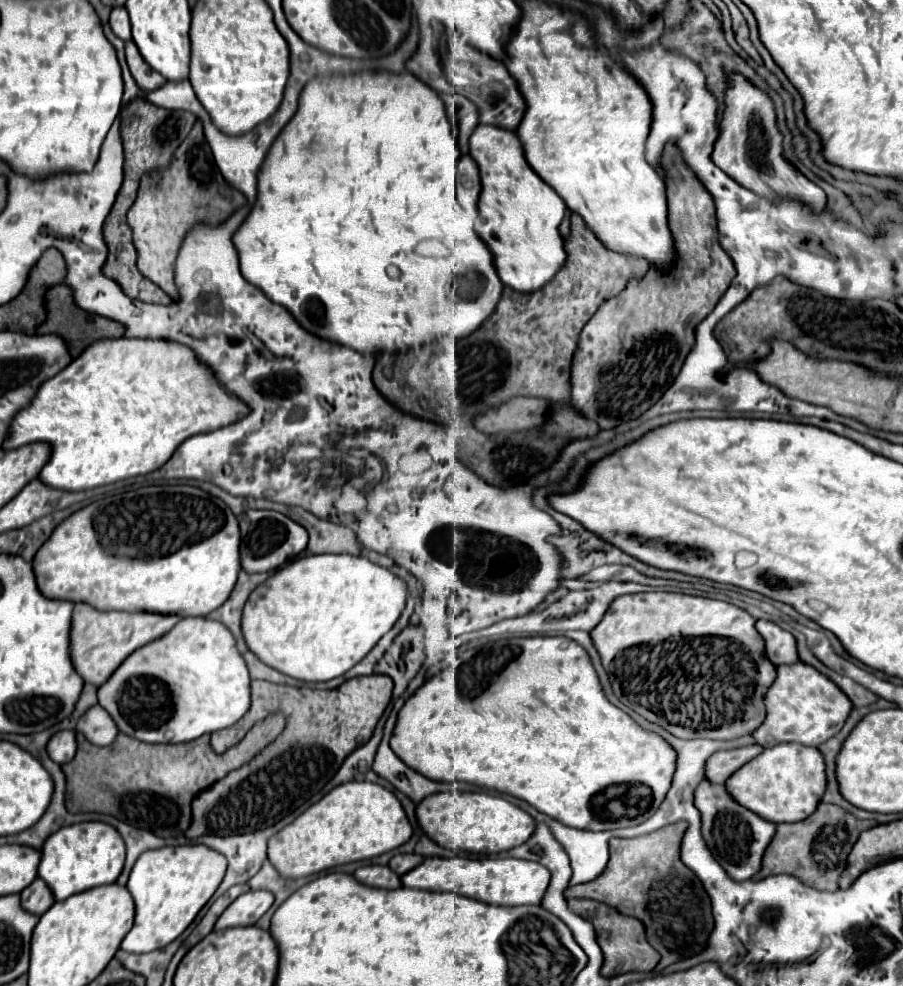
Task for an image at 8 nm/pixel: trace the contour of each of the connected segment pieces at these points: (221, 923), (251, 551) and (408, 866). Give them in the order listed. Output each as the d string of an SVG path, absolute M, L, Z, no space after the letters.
M250 890L238 896L218 918L214 930L224 930L232 926L252 926L256 920L272 906L274 896L266 890Z
M246 510L238 516L242 532L242 570L246 572L270 572L296 558L306 550L308 532L288 516L274 510Z
M396 854L392 860L390 860L390 868L394 868L394 872L398 872L398 876L410 872L412 868L416 868L424 858L420 854Z

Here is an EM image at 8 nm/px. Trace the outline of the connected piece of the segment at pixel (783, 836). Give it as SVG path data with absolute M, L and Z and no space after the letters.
M822 802L804 822L778 826L776 836L762 858L762 870L754 876L754 880L762 880L770 874L792 874L812 888L838 890L838 878L844 872L852 844L858 840L860 832L872 828L874 824L874 820L858 820L848 810Z

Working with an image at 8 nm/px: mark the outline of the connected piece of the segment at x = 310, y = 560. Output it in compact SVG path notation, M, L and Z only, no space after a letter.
M352 554L304 556L278 570L266 584L260 584L246 602L242 632L250 650L292 678L304 682L326 682L346 674L376 646L376 642L398 622L408 602L408 584L388 568Z

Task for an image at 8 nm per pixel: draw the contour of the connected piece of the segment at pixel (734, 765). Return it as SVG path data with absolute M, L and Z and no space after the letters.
M758 744L736 748L736 750L720 750L706 762L706 778L710 782L724 784L738 768L742 768L746 762L756 758L764 748Z

